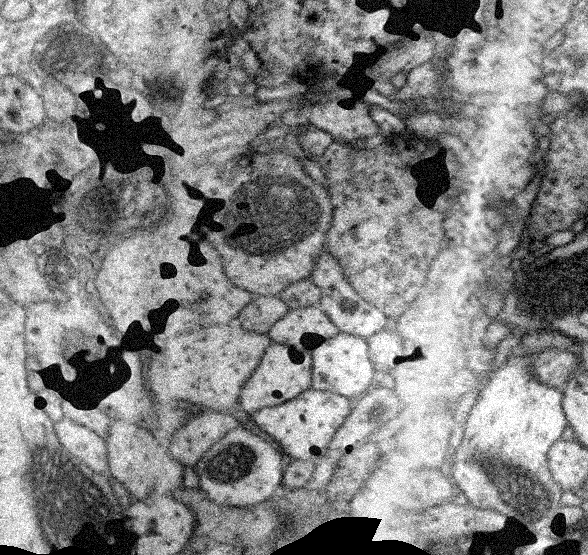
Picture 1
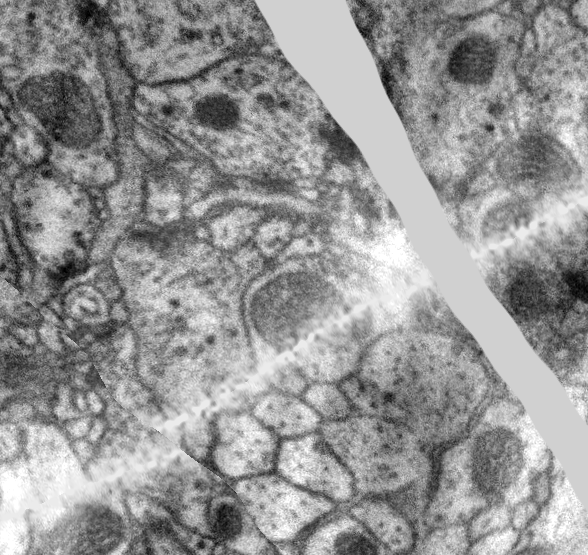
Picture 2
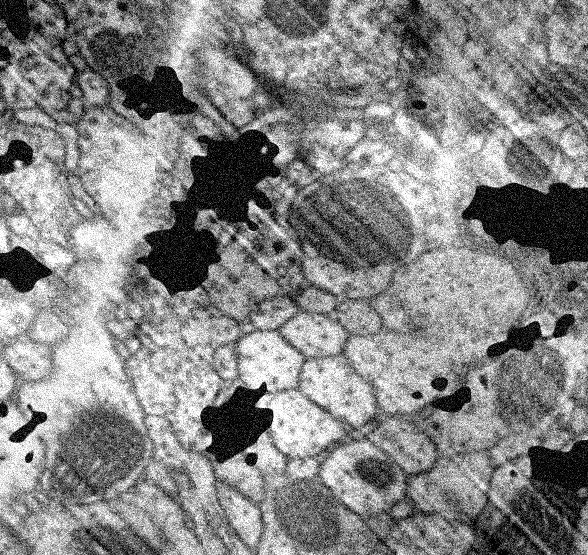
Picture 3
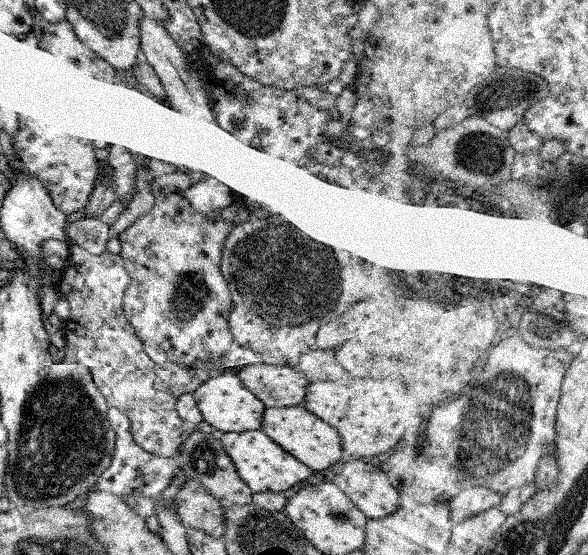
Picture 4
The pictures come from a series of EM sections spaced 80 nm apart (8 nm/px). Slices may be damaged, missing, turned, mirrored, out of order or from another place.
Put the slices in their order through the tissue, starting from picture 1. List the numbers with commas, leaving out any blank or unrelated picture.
1, 2, 3, 4

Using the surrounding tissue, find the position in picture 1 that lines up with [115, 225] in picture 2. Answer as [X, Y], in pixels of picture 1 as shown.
[459, 132]

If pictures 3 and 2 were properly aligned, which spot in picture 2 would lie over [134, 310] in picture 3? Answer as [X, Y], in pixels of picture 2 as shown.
[90, 401]

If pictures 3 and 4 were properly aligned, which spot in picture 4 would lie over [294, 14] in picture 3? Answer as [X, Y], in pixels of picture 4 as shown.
[245, 9]

